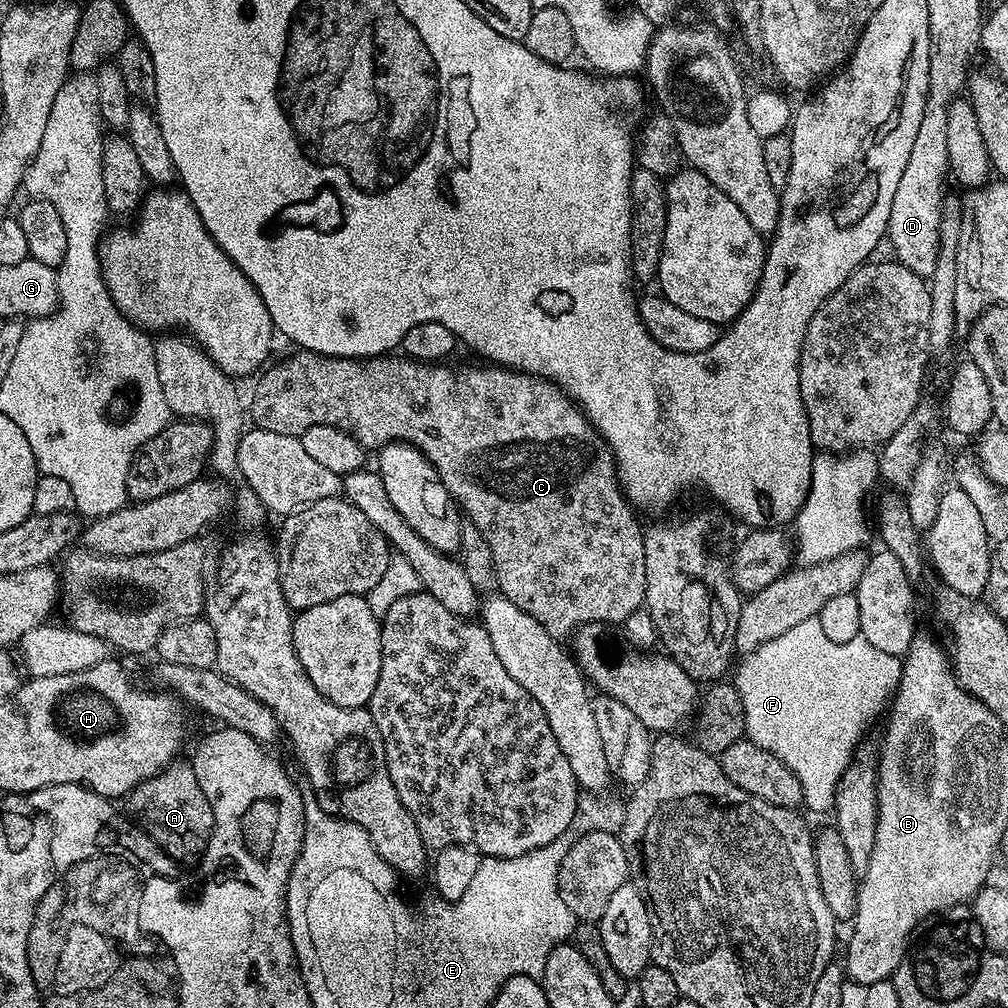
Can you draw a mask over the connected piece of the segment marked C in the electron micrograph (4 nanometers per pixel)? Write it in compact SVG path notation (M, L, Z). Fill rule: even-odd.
M418 360L406 361L406 374L412 374L412 382L416 380L416 376L420 376L418 380L422 384L418 384L418 388L424 388L418 390L416 398L420 406L416 412L412 412L412 424L406 428L406 432L402 432L401 440L397 436L384 436L384 440L380 440L380 449L388 444L409 444L429 460L440 475L440 481L456 501L459 511L466 517L467 523L474 525L490 545L490 554L494 554L494 566L498 569L499 595L514 602L518 610L530 614L534 622L544 627L546 634L564 638L567 632L568 635L575 633L577 628L582 628L585 624L623 625L624 621L630 618L630 614L641 611L644 603L646 554L644 532L632 513L633 505L624 495L619 479L616 479L616 460L612 457L612 450L607 442L598 435L595 428L589 426L587 417L568 395L549 380L541 380L515 370L505 370L499 366L488 366L485 372L480 368L472 368L469 372L456 373L444 367L448 366L440 362L421 364Z

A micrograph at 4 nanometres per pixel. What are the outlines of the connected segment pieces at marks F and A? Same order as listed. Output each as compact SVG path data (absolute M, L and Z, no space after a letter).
M815 618L803 621L781 637L758 646L743 659L734 683L742 702L747 739L774 754L774 758L783 762L794 778L798 778L805 809L831 813L836 807L840 779L853 763L852 755L864 731L875 722L880 711L885 711L900 684L901 657L886 654L886 650L878 650L878 646L870 646L861 635L850 642L830 642Z
M173 762L156 776L141 781L126 797L132 811L131 819L177 864L194 862L208 851L206 842L210 835L208 824L212 824L212 812L208 812L208 804L204 804L204 796L200 796L200 788L196 788L200 779L193 765L191 768L188 764Z

